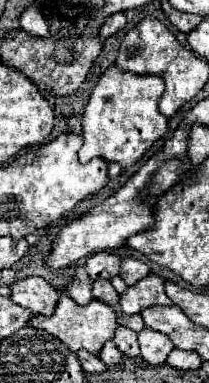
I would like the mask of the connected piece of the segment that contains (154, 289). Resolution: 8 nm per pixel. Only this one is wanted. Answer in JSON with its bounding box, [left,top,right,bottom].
[120,274,174,314]

